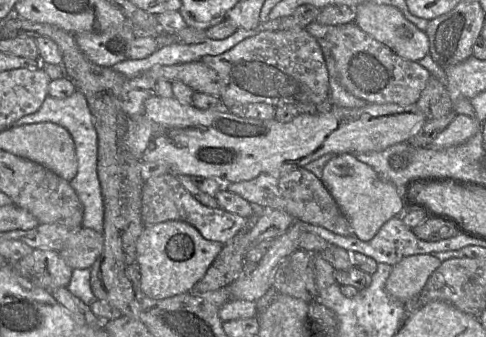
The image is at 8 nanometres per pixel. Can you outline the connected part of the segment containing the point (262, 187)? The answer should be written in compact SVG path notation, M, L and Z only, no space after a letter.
M285 166L277 173L263 173L250 181L223 184L227 190L240 195L251 204L282 210L296 220L321 226L341 236L353 235L347 218L343 215L326 186L319 178L303 167Z

